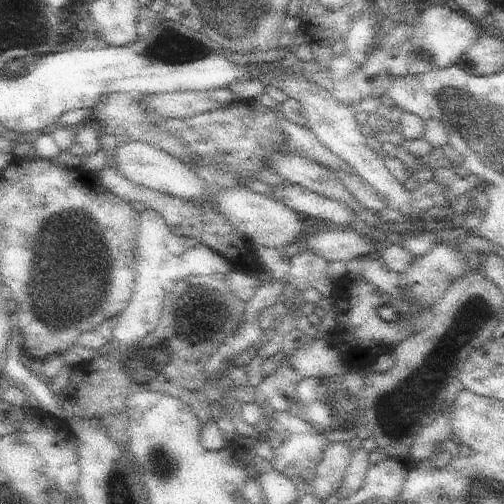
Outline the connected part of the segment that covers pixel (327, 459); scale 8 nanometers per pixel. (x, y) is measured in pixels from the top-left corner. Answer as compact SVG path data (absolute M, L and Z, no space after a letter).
M330 443L323 461L318 465L313 486L313 494L326 501L343 485L344 475L349 465L353 449L349 443Z

